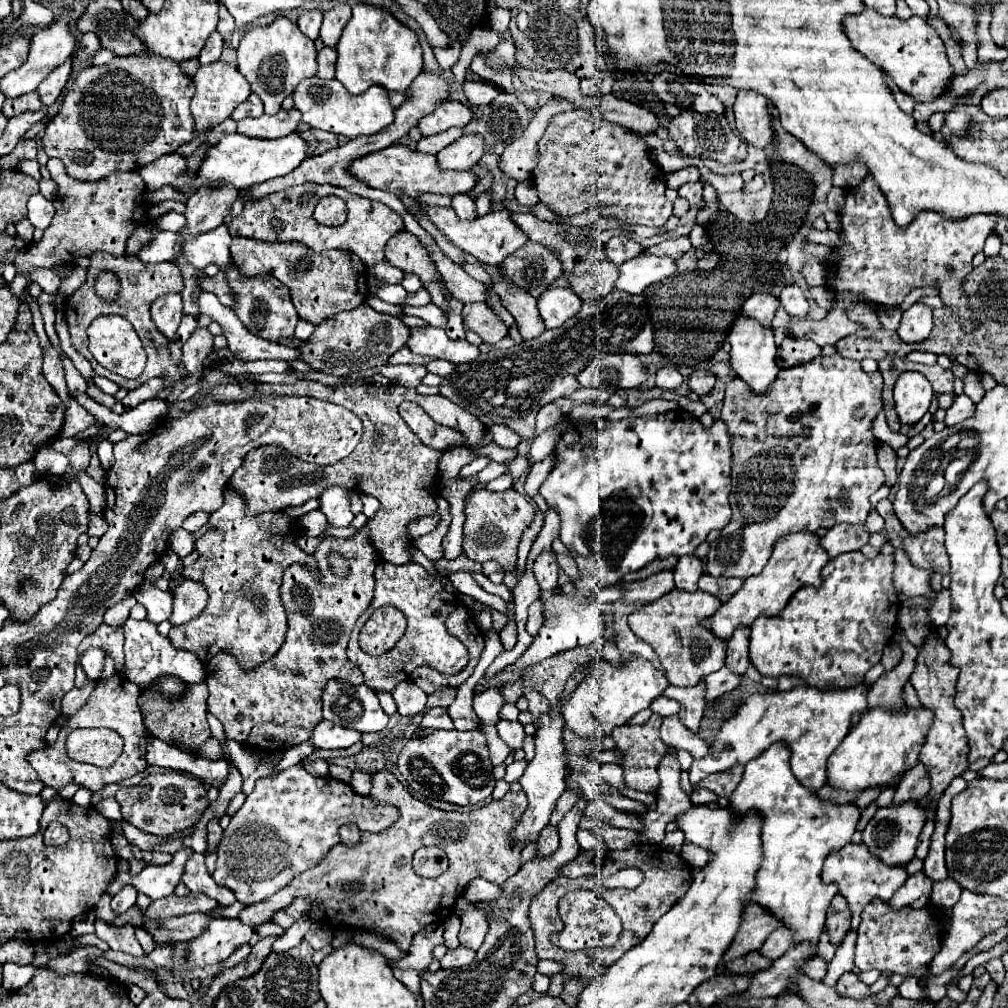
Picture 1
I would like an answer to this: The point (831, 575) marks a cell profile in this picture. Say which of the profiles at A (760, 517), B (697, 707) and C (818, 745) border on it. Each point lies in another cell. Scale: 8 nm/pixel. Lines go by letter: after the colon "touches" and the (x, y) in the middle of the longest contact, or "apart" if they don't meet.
A: apart
B: apart
C: touches (833, 687)

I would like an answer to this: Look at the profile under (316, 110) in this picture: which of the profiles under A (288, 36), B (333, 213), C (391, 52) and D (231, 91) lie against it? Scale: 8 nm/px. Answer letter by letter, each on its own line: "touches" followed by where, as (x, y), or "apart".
A: touches (302, 80)
B: apart
C: touches (361, 92)
D: apart

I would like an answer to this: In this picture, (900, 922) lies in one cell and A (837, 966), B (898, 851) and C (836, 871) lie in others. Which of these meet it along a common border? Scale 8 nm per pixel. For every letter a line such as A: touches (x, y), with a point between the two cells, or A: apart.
A: touches (854, 948)
B: apart
C: touches (865, 906)

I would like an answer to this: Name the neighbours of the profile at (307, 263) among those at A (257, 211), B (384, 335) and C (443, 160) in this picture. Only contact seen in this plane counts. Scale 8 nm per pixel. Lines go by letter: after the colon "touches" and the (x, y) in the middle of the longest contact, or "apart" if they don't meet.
A: touches (304, 244)
B: touches (340, 313)
C: apart

